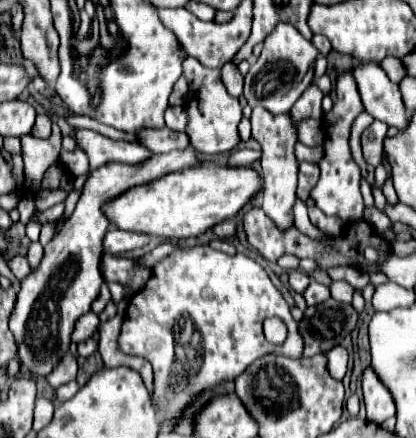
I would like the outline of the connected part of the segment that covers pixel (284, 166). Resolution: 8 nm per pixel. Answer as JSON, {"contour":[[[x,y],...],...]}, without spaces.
{"contour":[[[254,107],[252,109],[252,137],[260,143],[262,147],[262,209],[266,215],[276,221],[278,227],[286,229],[292,225],[294,215],[292,215],[292,205],[296,199],[296,177],[298,177],[298,161],[294,157],[294,145],[296,145],[296,123],[290,117],[290,113],[284,115],[272,115],[270,111],[264,111],[264,107]]]}

